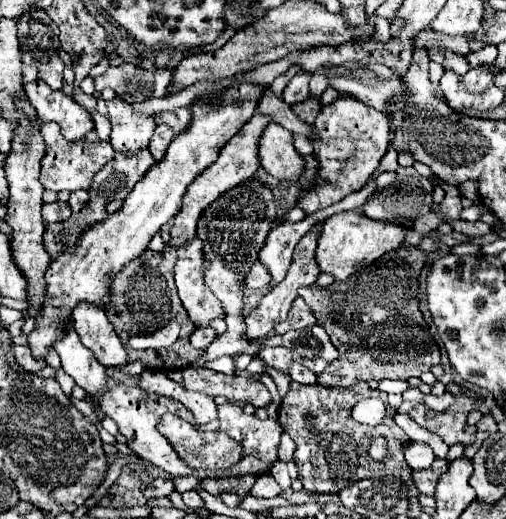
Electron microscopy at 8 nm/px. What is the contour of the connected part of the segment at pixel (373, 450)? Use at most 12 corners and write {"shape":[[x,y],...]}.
{"shape":[[374,438],[370,456],[382,460],[386,456],[386,438]]}

